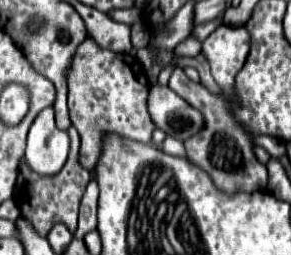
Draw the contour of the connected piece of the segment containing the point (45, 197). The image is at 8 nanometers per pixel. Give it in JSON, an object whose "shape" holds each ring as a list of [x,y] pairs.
{"shape":[[[74,126],[68,128],[68,136],[70,136],[70,154],[68,154],[68,160],[64,164],[64,168],[54,174],[54,176],[40,176],[36,172],[32,172],[24,160],[20,160],[20,182],[22,182],[22,198],[26,200],[24,206],[20,206],[20,214],[24,216],[24,220],[28,220],[36,232],[40,232],[40,236],[48,236],[50,228],[58,222],[66,224],[70,232],[76,230],[76,220],[78,220],[78,204],[80,204],[80,198],[84,194],[84,188],[86,184],[90,182],[90,172],[86,168],[80,166],[78,162],[78,148],[80,148],[80,138],[78,138],[78,132]]]}

